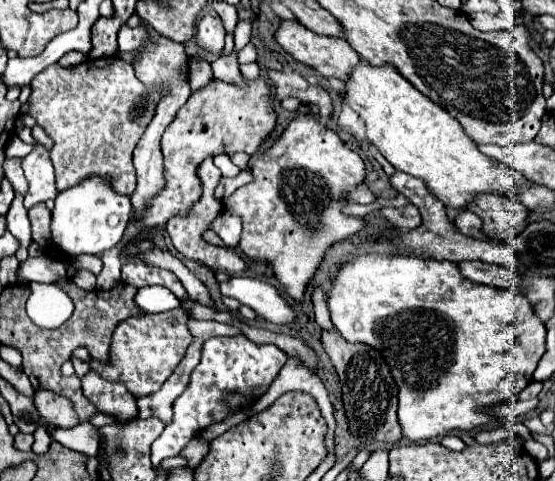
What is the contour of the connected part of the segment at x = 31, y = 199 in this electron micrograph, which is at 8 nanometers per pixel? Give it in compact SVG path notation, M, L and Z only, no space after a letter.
M24 128L22 132L18 132L18 138L24 140L26 144L34 146L34 150L22 158L24 176L30 186L28 192L24 194L24 206L30 210L38 202L56 198L58 190L54 186L54 168L50 162L50 152L32 138L30 128Z

